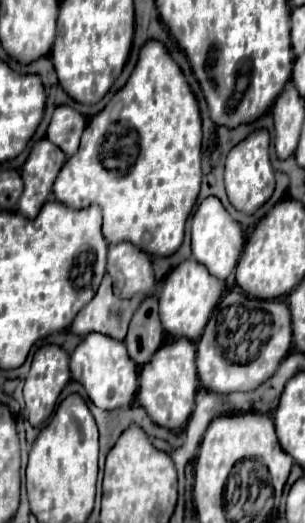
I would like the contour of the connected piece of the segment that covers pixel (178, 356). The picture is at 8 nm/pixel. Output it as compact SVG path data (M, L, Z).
M179 338L173 344L165 344L155 358L147 366L143 366L139 374L139 394L137 402L145 408L149 418L167 430L179 432L185 428L193 406L195 406L195 394L199 392L199 378L195 368L195 344L187 338Z

